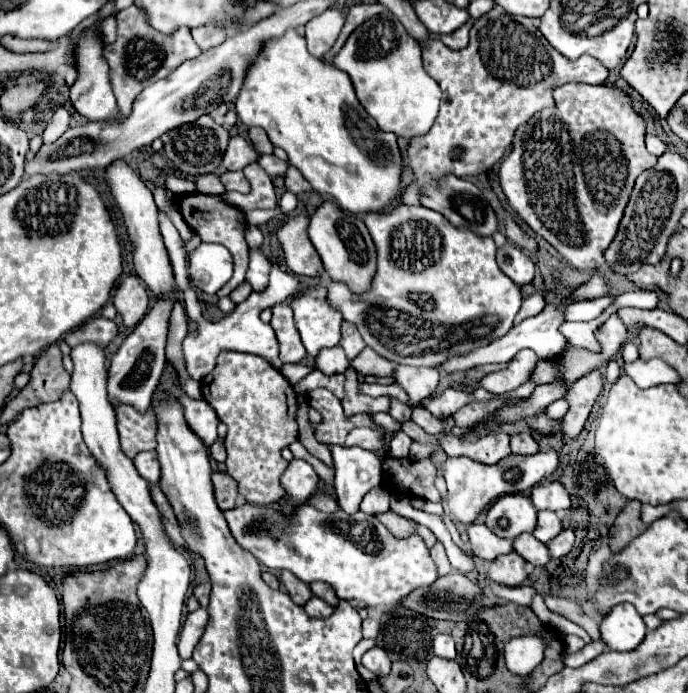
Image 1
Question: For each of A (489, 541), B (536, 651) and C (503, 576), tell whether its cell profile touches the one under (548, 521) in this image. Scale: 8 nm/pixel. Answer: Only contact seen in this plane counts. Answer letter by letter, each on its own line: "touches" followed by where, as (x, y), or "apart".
A: apart
B: apart
C: apart

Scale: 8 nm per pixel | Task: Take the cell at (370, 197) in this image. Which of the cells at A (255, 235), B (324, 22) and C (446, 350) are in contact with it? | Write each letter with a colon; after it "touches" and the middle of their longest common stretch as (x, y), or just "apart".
A: apart
B: touches (309, 50)
C: touches (379, 211)

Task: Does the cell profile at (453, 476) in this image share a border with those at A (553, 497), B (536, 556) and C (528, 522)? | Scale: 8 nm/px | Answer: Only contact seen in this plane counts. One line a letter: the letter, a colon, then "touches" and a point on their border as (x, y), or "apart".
A: touches (538, 483)
B: apart
C: touches (504, 494)

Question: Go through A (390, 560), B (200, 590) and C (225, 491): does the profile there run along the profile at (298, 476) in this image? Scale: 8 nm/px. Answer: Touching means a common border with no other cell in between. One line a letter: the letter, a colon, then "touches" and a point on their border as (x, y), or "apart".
A: touches (292, 509)
B: apart
C: apart

